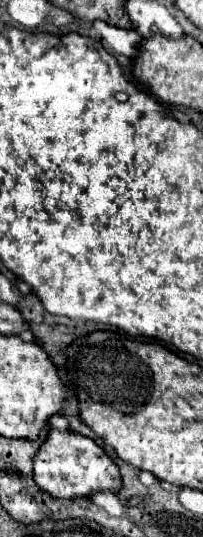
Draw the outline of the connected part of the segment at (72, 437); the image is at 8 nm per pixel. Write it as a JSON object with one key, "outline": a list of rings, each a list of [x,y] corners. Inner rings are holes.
{"outline":[[[49,431],[33,457],[33,481],[51,497],[87,497],[95,491],[119,491],[121,477],[117,465],[93,439],[71,431]]]}

